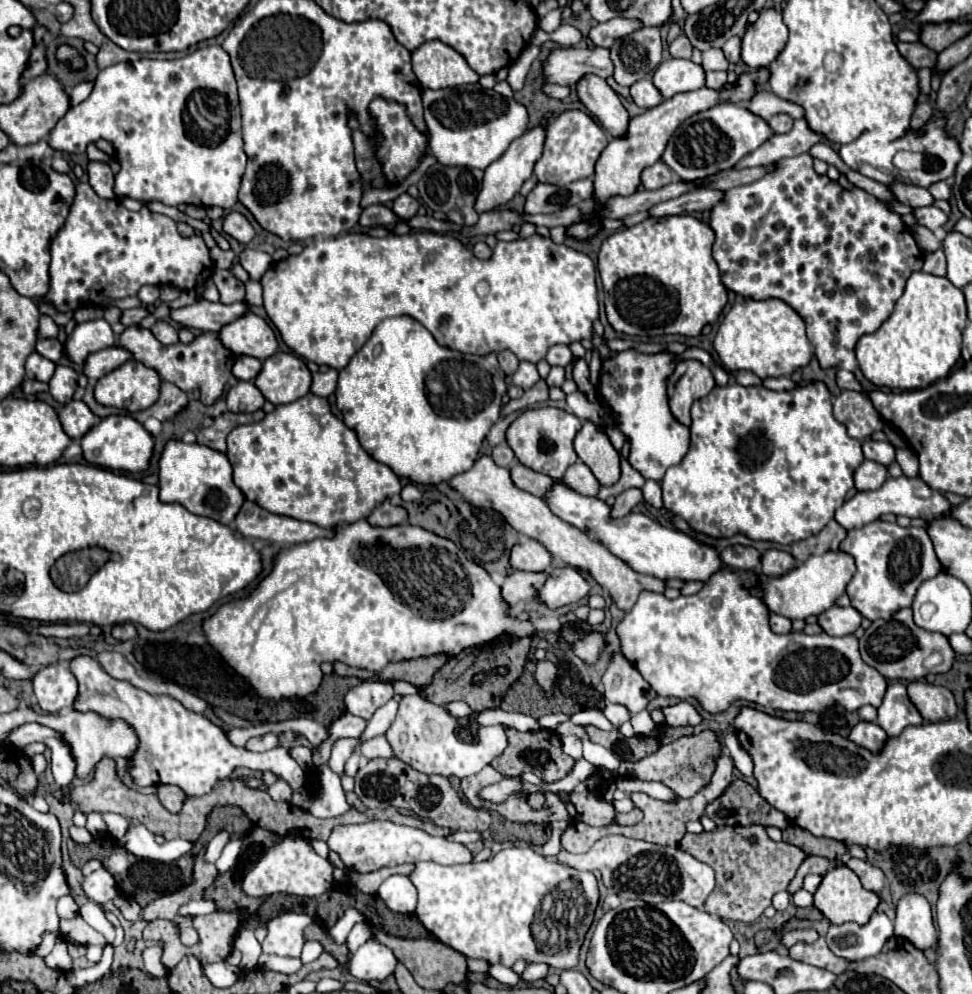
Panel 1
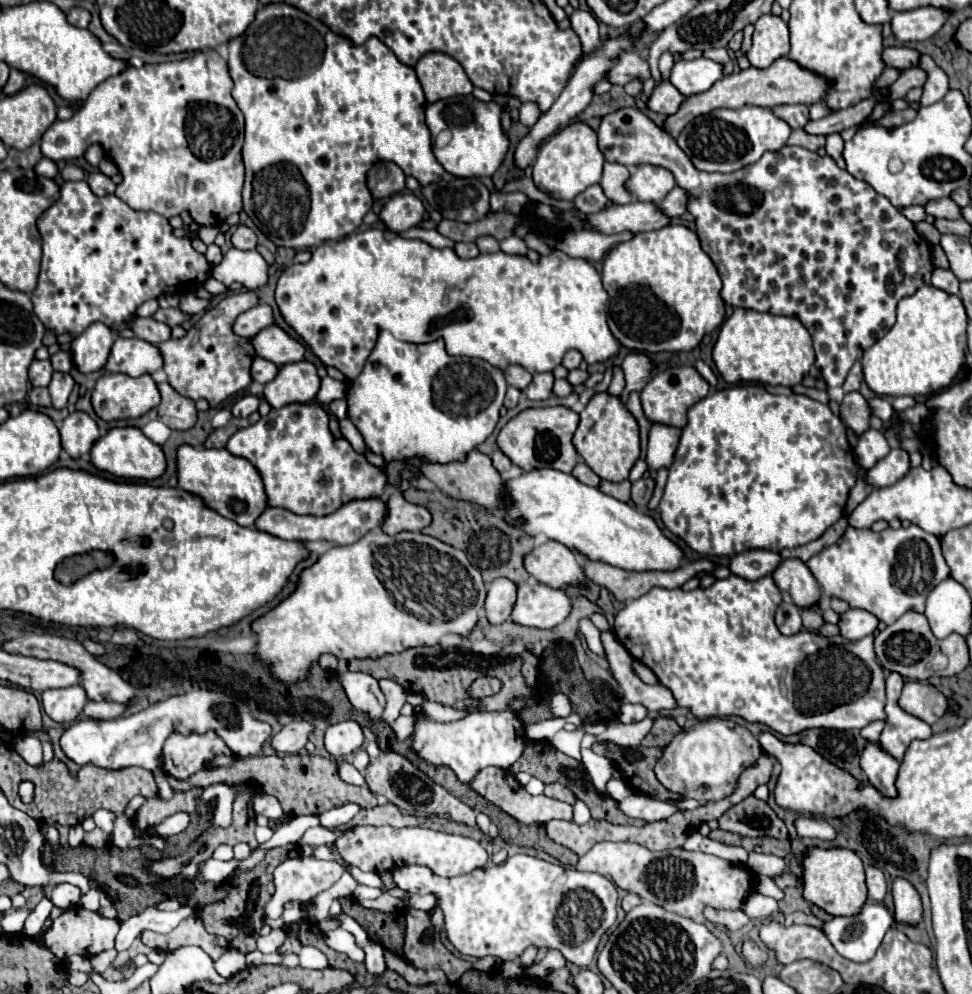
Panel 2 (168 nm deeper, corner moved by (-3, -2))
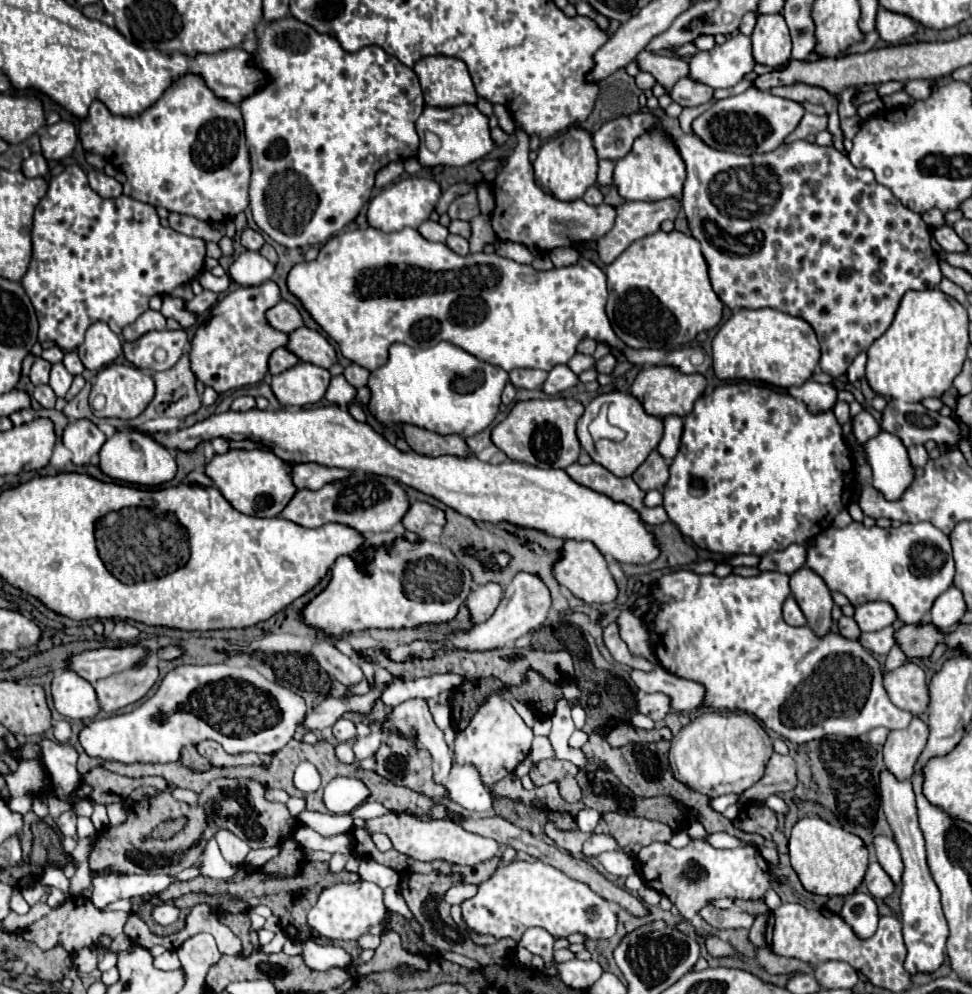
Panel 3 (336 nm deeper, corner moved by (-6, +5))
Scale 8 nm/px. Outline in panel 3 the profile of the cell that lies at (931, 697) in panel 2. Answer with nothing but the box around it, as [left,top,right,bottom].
[884,661,928,715]

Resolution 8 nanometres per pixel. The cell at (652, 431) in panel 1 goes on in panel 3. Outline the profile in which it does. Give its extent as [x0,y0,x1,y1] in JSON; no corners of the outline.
[658,417,682,463]

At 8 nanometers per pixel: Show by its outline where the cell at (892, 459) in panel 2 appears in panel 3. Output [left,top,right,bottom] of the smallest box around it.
[908,445,928,471]

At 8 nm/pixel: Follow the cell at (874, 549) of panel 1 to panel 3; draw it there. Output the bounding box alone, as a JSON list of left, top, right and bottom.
[808,523,954,623]

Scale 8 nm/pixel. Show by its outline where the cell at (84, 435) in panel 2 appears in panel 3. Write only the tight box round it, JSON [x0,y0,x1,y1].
[62,419,106,465]

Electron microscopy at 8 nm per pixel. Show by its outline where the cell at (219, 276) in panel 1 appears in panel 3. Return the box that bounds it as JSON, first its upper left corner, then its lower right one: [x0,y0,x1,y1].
[190,281,288,393]

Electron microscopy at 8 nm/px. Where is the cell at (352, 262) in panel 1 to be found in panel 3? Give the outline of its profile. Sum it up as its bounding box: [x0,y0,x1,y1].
[288,227,618,371]

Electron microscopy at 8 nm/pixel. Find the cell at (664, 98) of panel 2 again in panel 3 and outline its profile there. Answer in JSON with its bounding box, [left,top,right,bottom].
[670,77,714,107]

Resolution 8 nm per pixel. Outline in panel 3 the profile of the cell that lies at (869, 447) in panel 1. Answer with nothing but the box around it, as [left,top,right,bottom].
[852,411,878,441]

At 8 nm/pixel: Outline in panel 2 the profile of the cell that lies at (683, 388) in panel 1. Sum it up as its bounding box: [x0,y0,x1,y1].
[641,366,711,428]

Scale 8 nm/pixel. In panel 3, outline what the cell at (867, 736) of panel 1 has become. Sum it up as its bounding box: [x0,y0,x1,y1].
[882,771,948,975]

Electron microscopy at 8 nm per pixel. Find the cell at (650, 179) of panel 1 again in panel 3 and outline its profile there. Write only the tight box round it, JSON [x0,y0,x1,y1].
[614,129,686,201]

